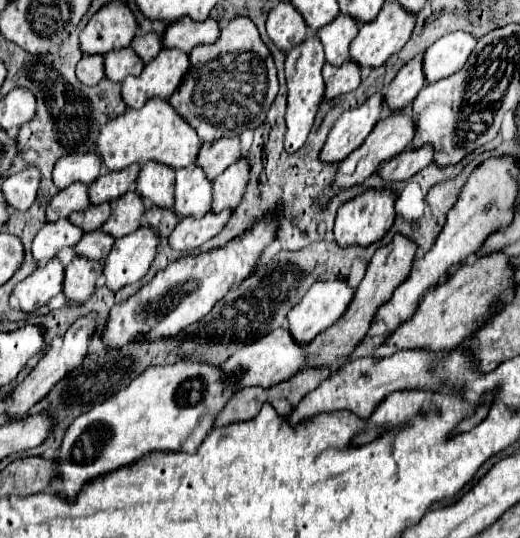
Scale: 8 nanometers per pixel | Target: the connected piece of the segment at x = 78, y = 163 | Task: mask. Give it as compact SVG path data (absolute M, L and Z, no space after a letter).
M93 151L83 155L71 153L61 157L61 161L55 163L53 181L59 189L65 189L75 181L89 185L99 173L101 173L101 161L97 161L97 153Z

